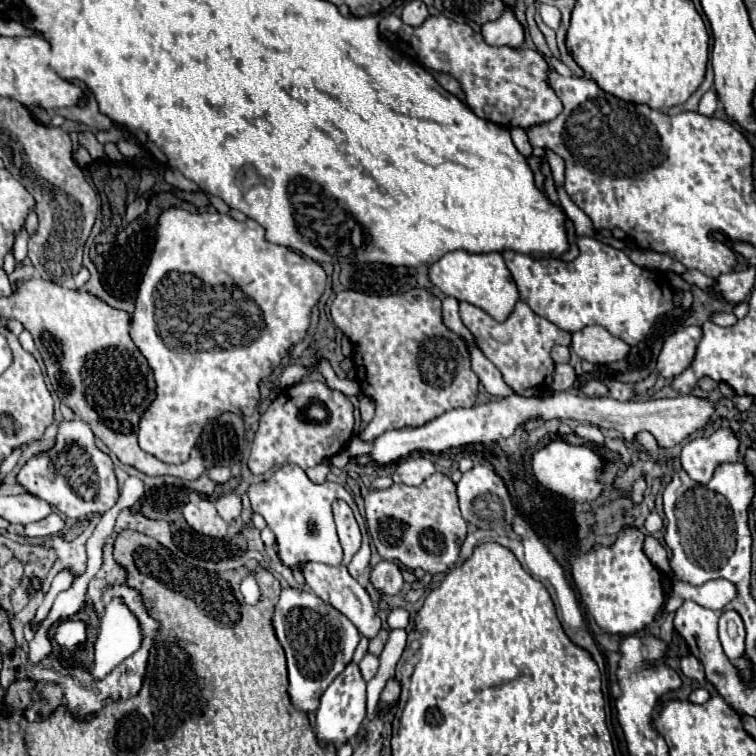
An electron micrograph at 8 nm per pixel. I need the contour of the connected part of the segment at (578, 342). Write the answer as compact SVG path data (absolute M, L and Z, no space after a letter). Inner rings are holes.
M585 326L583 330L573 332L571 350L587 362L609 364L621 360L629 352L629 346L623 340L611 336L603 326Z

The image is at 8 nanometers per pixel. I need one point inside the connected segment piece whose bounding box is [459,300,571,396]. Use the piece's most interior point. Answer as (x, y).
(520, 346)

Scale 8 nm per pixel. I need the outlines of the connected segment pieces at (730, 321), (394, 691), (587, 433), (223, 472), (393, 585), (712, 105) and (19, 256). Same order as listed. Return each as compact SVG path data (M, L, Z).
M713 312L711 314L711 320L717 324L717 326L733 326L737 322L735 314L731 312Z
M389 680L387 686L385 686L383 692L381 692L381 700L383 700L387 706L391 706L393 702L397 702L397 698L399 698L399 684L397 684L397 680Z
M578 426L575 434L581 436L583 440L591 442L591 444L599 444L599 446L603 444L603 434L599 428L580 428L580 426Z
M209 468L206 473L217 484L223 484L223 482L227 482L231 478L231 470L229 468Z
M381 560L377 566L373 566L369 580L379 594L389 594L389 596L399 594L403 586L403 576L399 572L399 566L387 560Z
M709 90L709 92L705 92L705 96L701 98L697 112L703 114L703 116L713 116L715 108L717 108L717 96L715 96L713 90Z
M21 228L21 232L17 232L17 240L13 244L13 256L15 256L17 264L21 264L27 258L27 240L29 240L29 234L27 234L27 230Z

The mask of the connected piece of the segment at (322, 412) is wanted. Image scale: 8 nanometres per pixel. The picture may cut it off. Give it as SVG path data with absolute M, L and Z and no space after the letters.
M311 402L311 404L305 408L303 416L305 416L305 420L309 420L309 422L325 422L325 420L329 418L325 406L319 404L319 402Z

